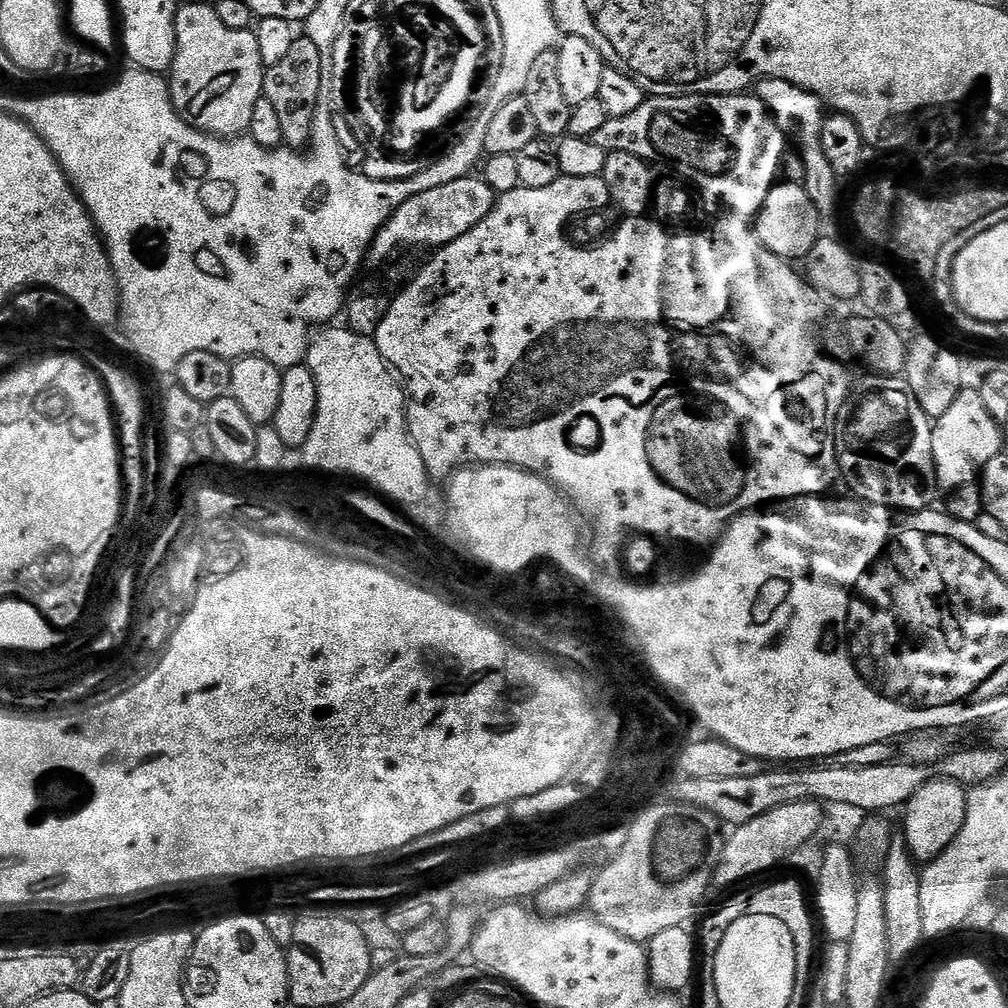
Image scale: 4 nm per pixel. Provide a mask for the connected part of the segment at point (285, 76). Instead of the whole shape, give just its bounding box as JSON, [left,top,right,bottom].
[263,34,322,149]

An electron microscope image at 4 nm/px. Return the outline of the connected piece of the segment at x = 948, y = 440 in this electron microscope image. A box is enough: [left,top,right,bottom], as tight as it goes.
[932,387,1005,493]

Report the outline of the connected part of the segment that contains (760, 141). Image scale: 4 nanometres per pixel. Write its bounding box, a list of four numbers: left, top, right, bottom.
[590,94,786,218]

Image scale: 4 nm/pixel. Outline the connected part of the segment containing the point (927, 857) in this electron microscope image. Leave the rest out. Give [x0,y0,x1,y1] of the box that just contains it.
[902,778,968,862]

